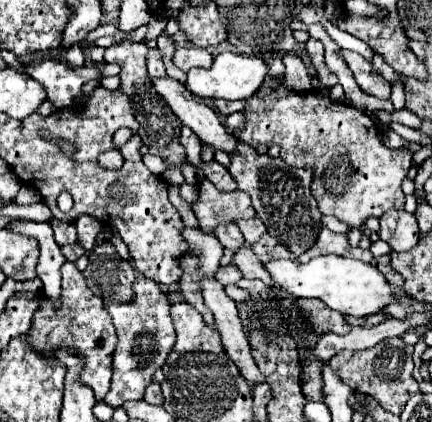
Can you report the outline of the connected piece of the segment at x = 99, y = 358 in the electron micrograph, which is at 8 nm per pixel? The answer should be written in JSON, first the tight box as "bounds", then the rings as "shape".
{"bounds":[27,261,117,401],"shape":[[[65,261],[61,267],[61,273],[63,273],[63,291],[59,297],[61,305],[55,307],[51,299],[47,299],[43,293],[39,295],[41,305],[33,315],[33,325],[27,333],[27,343],[37,353],[47,357],[53,357],[59,347],[67,347],[75,355],[83,357],[85,367],[81,371],[81,383],[91,387],[95,393],[95,399],[101,401],[107,395],[109,383],[111,383],[111,355],[117,343],[115,327],[103,307],[103,301],[89,291],[87,281],[83,279],[83,273],[77,269],[77,265],[71,261]]]}

